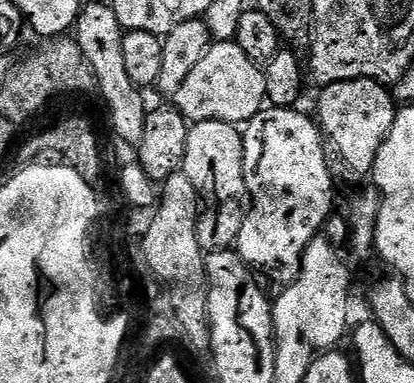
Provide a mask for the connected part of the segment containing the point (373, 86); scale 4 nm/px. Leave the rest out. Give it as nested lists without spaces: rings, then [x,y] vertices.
[[[345,80],[327,84],[319,92],[322,93],[318,96],[316,120],[329,147],[338,151],[348,171],[369,177],[374,171],[376,154],[380,154],[380,146],[384,146],[384,138],[388,138],[398,116],[391,89],[374,80]]]

